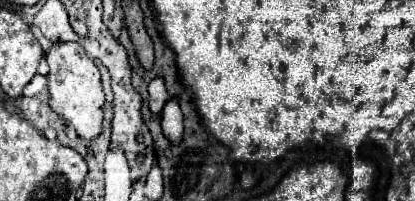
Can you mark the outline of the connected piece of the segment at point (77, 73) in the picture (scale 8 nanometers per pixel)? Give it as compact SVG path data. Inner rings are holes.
M53 43L47 51L47 63L49 63L49 93L51 93L51 107L55 113L59 113L63 119L71 121L77 135L83 139L95 139L101 133L101 121L103 121L103 89L101 89L101 75L95 67L93 59L85 53L85 49L79 43Z

